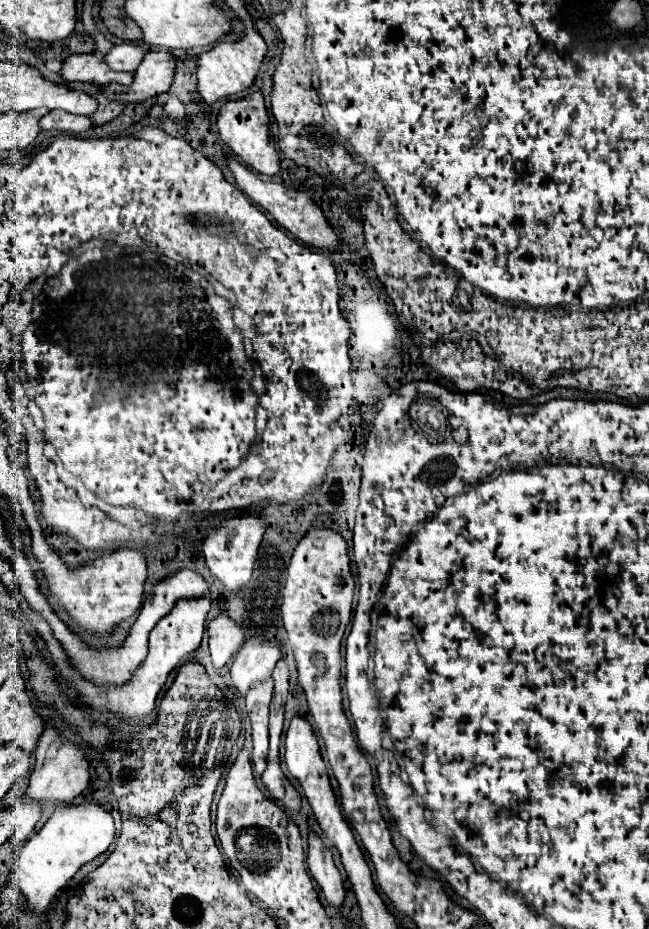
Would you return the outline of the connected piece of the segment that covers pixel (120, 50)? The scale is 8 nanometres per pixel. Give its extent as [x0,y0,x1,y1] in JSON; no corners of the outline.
[106,44,146,72]

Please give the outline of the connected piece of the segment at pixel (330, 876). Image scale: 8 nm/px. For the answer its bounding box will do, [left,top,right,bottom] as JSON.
[308,832,344,906]

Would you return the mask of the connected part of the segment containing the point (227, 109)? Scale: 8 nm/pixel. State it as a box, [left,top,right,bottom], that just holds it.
[216,92,280,176]

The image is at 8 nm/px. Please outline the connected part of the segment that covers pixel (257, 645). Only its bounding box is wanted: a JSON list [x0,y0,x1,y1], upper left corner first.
[232,638,282,696]

